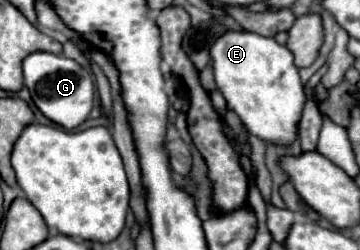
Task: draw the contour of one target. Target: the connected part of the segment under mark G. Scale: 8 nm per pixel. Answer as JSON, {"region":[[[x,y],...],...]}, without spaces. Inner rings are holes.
{"region":[[[33,52],[23,60],[23,76],[25,86],[31,92],[33,104],[41,110],[43,116],[53,120],[55,124],[73,130],[83,124],[93,108],[93,80],[91,74],[81,68],[75,60],[65,58],[63,54],[51,52]]]}

